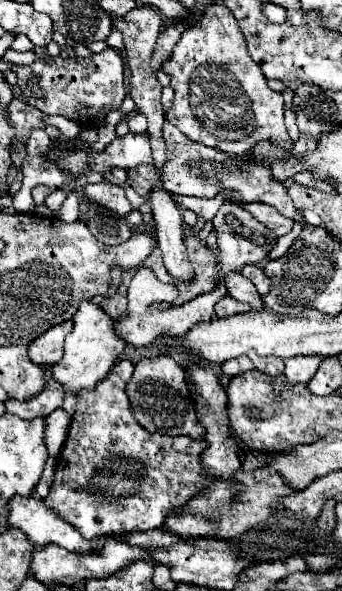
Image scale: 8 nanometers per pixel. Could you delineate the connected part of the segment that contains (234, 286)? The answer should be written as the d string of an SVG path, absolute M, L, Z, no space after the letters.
M239 271L235 273L227 273L227 283L225 283L227 291L231 297L235 297L237 301L249 303L253 309L265 309L261 295L257 293L255 285L251 285L251 281L247 281L247 277L243 277Z

